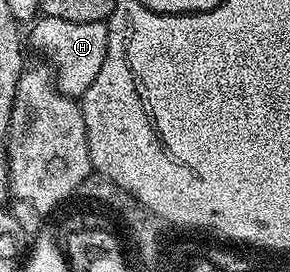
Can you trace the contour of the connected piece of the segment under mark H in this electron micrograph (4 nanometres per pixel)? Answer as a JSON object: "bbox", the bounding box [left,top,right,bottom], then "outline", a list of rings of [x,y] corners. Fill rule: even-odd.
{"bbox":[29,16,107,99],"outline":[[[40,16],[30,26],[29,45],[43,53],[42,60],[50,65],[55,75],[55,83],[66,97],[79,99],[97,79],[97,73],[105,61],[107,50],[107,27],[102,21],[97,23],[69,23],[69,19],[53,19]]]}

